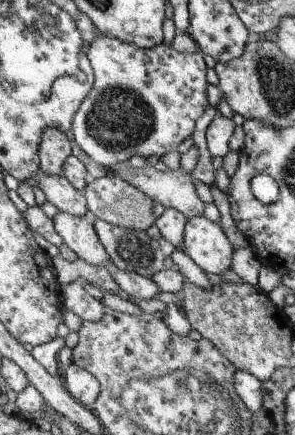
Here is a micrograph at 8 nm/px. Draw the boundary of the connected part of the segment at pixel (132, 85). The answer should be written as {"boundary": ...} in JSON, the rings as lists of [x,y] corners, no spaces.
{"boundary":[[[100,35],[94,38],[94,42],[90,44],[90,49],[87,53],[88,60],[94,69],[94,84],[92,84],[91,92],[82,100],[82,106],[78,108],[76,115],[72,122],[72,136],[75,142],[80,146],[82,151],[94,161],[94,164],[104,166],[105,168],[112,168],[114,164],[122,164],[130,160],[133,156],[140,156],[148,159],[151,156],[161,158],[167,153],[176,151],[176,148],[188,137],[192,136],[195,130],[198,118],[206,112],[206,108],[210,106],[207,98],[207,66],[204,61],[204,55],[198,50],[194,53],[177,52],[174,48],[166,46],[166,44],[158,44],[150,49],[137,48],[132,44],[127,44],[110,36]]]}

